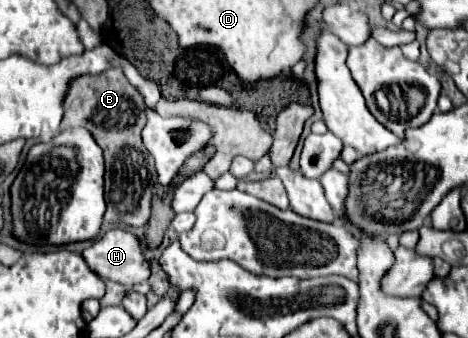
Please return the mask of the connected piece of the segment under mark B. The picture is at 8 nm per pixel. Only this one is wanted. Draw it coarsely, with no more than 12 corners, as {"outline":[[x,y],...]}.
{"outline":[[121,68],[77,76],[59,132],[105,154],[105,222],[141,228],[155,166]]}

